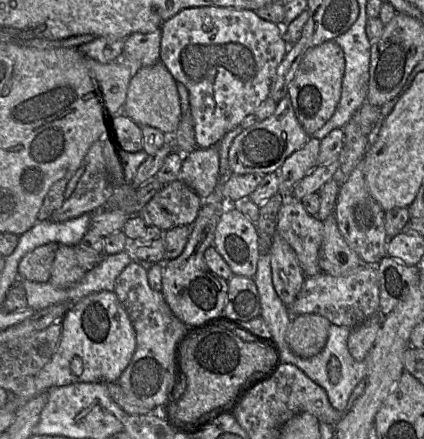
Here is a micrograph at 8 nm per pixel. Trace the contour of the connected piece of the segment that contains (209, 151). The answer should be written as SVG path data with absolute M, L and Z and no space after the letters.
M216 146L196 148L183 156L179 179L205 200L220 184L219 164Z

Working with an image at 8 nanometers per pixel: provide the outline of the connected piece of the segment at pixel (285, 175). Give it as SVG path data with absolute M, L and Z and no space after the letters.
M311 136L302 148L286 159L276 172L280 183L280 192L290 193L301 179L318 166L320 143L321 140Z

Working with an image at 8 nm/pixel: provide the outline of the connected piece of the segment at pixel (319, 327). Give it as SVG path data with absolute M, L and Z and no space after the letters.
M319 314L293 315L287 330L287 343L294 354L311 358L327 342L331 322Z

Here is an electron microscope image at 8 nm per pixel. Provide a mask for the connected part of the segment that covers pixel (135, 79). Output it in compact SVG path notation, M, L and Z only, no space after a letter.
M161 62L140 67L130 80L123 112L140 126L151 126L173 136L181 120L177 82Z

